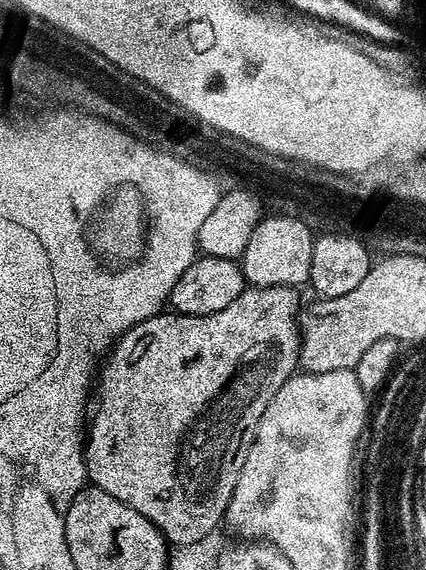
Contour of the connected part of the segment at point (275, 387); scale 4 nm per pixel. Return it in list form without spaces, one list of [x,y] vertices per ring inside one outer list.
[[[248,286],[242,294],[238,294],[238,298],[234,298],[234,302],[230,302],[230,306],[225,306],[223,310],[217,310],[214,314],[182,316],[179,312],[168,310],[161,315],[146,318],[123,332],[103,357],[98,368],[98,383],[94,388],[96,413],[93,416],[91,413],[84,438],[84,465],[91,487],[106,490],[106,494],[118,498],[118,502],[138,510],[142,518],[149,520],[163,534],[169,545],[192,544],[215,533],[218,529],[216,527],[224,520],[224,511],[227,510],[230,498],[234,494],[234,486],[238,486],[238,478],[242,474],[248,448],[256,436],[258,422],[262,422],[262,414],[266,414],[266,406],[270,406],[274,394],[278,394],[282,385],[297,371],[300,360],[298,317],[302,311],[298,293],[296,288],[286,286]]]

